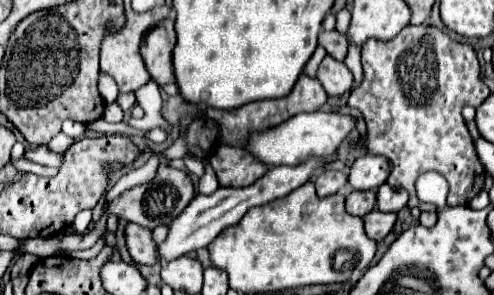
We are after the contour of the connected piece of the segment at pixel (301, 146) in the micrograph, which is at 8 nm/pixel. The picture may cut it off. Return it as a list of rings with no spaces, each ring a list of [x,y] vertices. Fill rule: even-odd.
[[[318,110],[318,112],[312,112],[312,114],[296,114],[288,122],[272,128],[264,134],[252,134],[252,138],[248,142],[248,150],[268,166],[280,166],[280,164],[296,166],[310,156],[326,158],[326,156],[334,154],[338,150],[340,142],[354,128],[356,128],[356,118],[352,118],[348,114],[340,114],[340,112]]]

